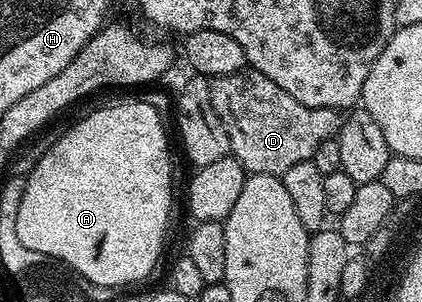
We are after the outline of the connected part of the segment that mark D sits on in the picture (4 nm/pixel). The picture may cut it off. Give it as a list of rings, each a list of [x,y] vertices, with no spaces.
[[[253,69],[243,70],[237,75],[219,75],[211,82],[212,109],[220,117],[224,129],[228,133],[230,154],[240,161],[240,165],[251,175],[282,176],[292,165],[300,165],[313,160],[316,149],[324,141],[335,138],[342,126],[343,116],[332,109],[312,109],[300,105],[296,97],[284,93],[276,81],[268,81],[264,73]]]

